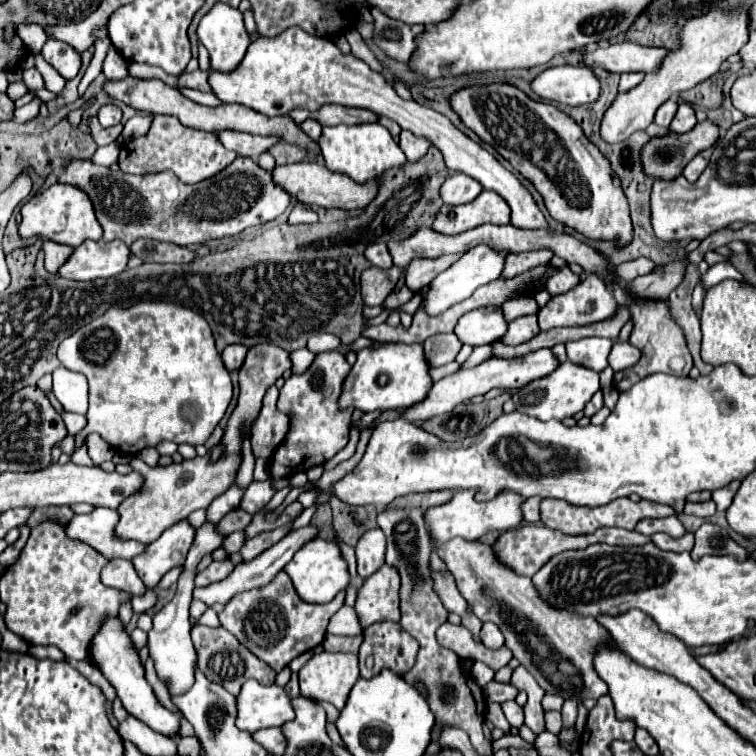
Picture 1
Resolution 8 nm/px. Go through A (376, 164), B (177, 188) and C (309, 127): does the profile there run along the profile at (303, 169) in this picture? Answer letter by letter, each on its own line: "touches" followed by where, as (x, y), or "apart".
A: touches (347, 175)
B: touches (279, 187)
C: apart

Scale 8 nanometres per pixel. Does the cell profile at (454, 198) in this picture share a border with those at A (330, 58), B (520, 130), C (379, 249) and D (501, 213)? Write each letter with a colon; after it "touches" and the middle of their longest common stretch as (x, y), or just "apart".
A: touches (469, 176)
B: apart
C: apart
D: touches (460, 204)

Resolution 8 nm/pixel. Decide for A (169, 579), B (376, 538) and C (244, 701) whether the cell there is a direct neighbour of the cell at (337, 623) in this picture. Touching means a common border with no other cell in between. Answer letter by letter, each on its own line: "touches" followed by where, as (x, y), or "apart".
A: apart
B: apart
C: apart

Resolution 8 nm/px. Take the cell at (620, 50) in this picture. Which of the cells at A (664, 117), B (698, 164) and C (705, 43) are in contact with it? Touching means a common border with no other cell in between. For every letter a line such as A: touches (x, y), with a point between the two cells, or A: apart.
A: apart
B: apart
C: touches (660, 66)

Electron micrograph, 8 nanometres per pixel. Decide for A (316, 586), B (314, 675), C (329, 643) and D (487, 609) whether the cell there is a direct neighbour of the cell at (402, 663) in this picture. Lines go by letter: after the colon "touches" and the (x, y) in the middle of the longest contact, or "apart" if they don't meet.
A: apart
B: touches (358, 665)
C: touches (360, 643)
D: apart

